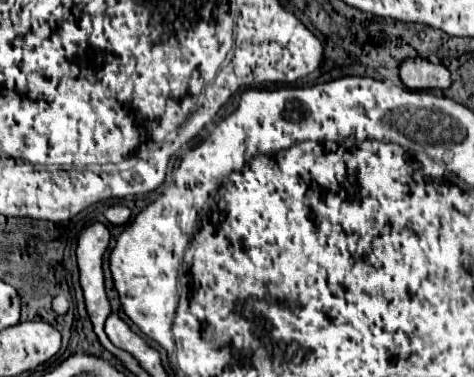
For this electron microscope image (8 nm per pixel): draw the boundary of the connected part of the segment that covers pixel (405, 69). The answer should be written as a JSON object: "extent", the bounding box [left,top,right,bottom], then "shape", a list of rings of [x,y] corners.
{"extent":[399,58,451,90],"shape":[[[427,58],[405,60],[399,68],[401,80],[411,90],[447,90],[451,86],[449,70]]]}

